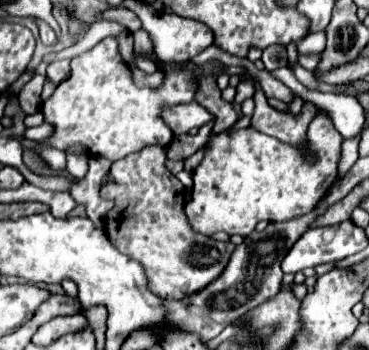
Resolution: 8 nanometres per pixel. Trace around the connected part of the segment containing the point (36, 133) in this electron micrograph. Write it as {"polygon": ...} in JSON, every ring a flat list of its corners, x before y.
{"polygon":[[43,123,36,127,27,128,23,134,25,138,31,140,43,140,50,137,54,132,54,127,50,124]]}

